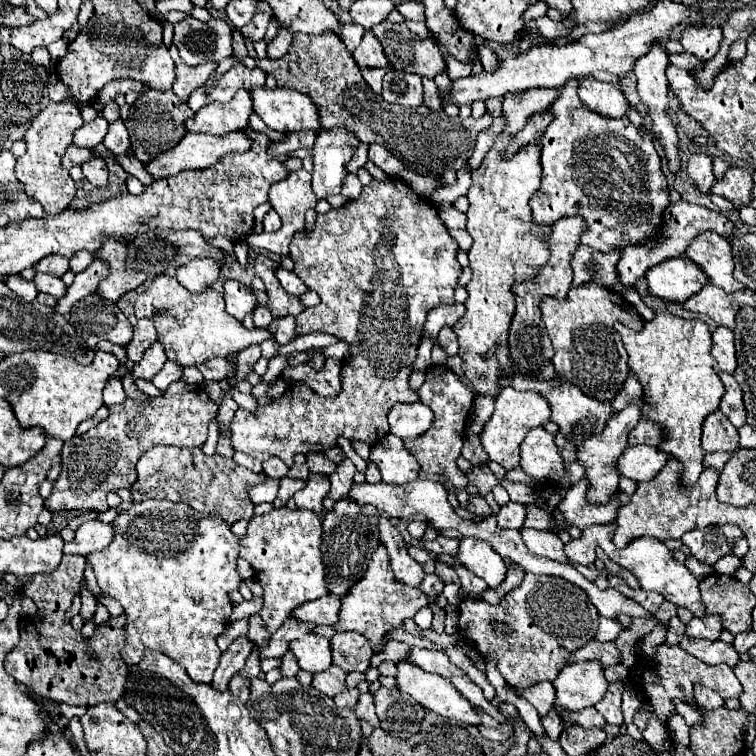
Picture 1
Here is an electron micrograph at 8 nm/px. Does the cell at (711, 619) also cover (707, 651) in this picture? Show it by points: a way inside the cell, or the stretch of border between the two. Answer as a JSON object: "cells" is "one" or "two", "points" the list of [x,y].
{"cells":"two","points":[[685,635],[687,636],[687,638],[692,638],[693,640],[705,639],[715,641],[719,639]]}

